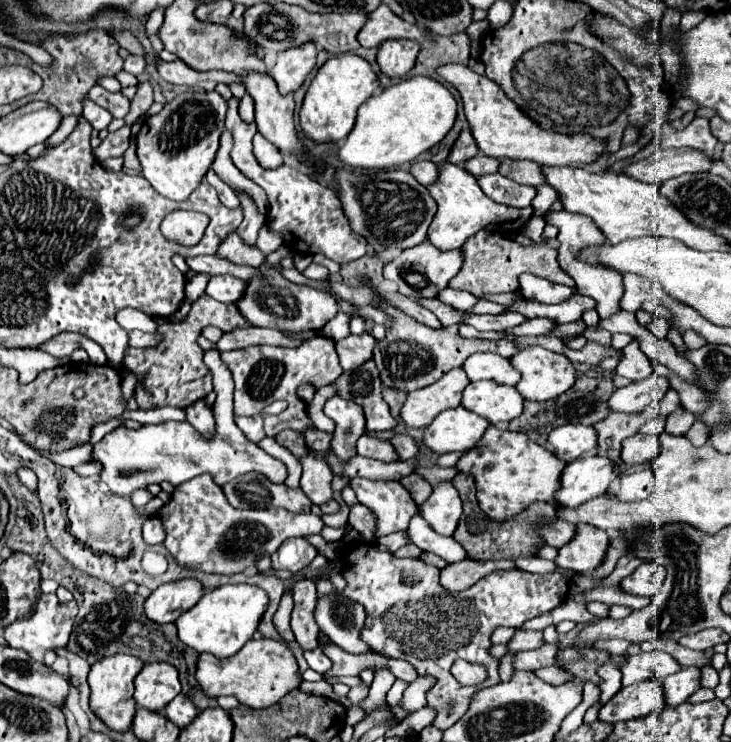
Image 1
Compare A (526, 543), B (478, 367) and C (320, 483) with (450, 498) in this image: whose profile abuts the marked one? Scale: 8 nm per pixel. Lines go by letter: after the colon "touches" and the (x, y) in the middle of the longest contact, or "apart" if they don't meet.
A: touches (461, 503)
B: apart
C: apart

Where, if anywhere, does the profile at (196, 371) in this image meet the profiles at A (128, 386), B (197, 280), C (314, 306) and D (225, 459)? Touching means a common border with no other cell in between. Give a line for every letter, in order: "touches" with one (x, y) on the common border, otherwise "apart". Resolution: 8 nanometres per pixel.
A: touches (135, 377)
B: touches (197, 298)
C: touches (242, 314)
D: touches (205, 363)

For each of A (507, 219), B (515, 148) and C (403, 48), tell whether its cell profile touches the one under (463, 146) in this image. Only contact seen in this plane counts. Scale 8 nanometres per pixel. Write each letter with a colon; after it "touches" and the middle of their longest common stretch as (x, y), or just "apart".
A: touches (454, 163)
B: touches (474, 139)
C: apart

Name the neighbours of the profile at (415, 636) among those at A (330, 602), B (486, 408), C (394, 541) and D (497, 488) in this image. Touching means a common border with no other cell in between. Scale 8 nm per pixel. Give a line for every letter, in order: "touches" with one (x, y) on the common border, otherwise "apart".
A: touches (364, 621)
B: apart
C: touches (382, 550)
D: apart

